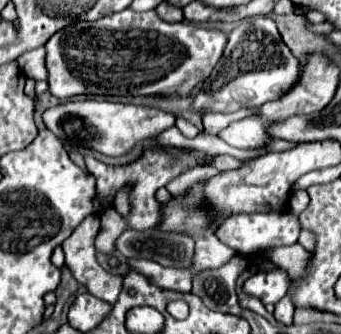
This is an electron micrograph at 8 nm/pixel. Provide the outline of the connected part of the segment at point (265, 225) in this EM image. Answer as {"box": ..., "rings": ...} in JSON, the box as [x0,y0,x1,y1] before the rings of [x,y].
{"box":[217,210,299,254],"rings":[[[283,210],[283,212],[255,212],[255,214],[233,214],[229,216],[221,228],[217,230],[217,238],[227,244],[229,248],[233,248],[239,254],[247,254],[253,252],[257,248],[267,248],[267,246],[289,246],[295,244],[299,238],[299,218],[297,214],[293,214],[291,210]]]}

